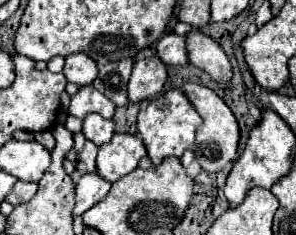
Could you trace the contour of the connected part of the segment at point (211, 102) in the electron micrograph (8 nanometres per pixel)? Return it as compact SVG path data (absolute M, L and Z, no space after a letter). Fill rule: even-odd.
M185 83L181 89L187 95L187 99L191 99L197 113L203 117L203 125L197 129L197 139L193 145L195 159L207 173L217 173L225 165L229 165L237 159L237 149L239 149L239 139L241 139L239 123L237 123L233 111L225 105L225 101L213 89L197 85L197 83Z

